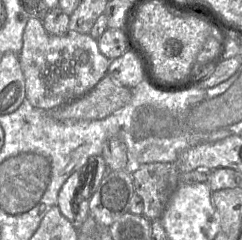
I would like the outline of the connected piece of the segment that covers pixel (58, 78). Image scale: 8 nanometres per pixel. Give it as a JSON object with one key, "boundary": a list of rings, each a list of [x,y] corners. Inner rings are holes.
{"boundary":[[[29,17],[23,32],[23,45],[18,55],[25,81],[26,100],[36,109],[53,110],[68,104],[87,94],[107,75],[110,61],[99,50],[97,41],[89,34],[68,31],[63,36],[54,36],[46,32],[42,21]]]}

